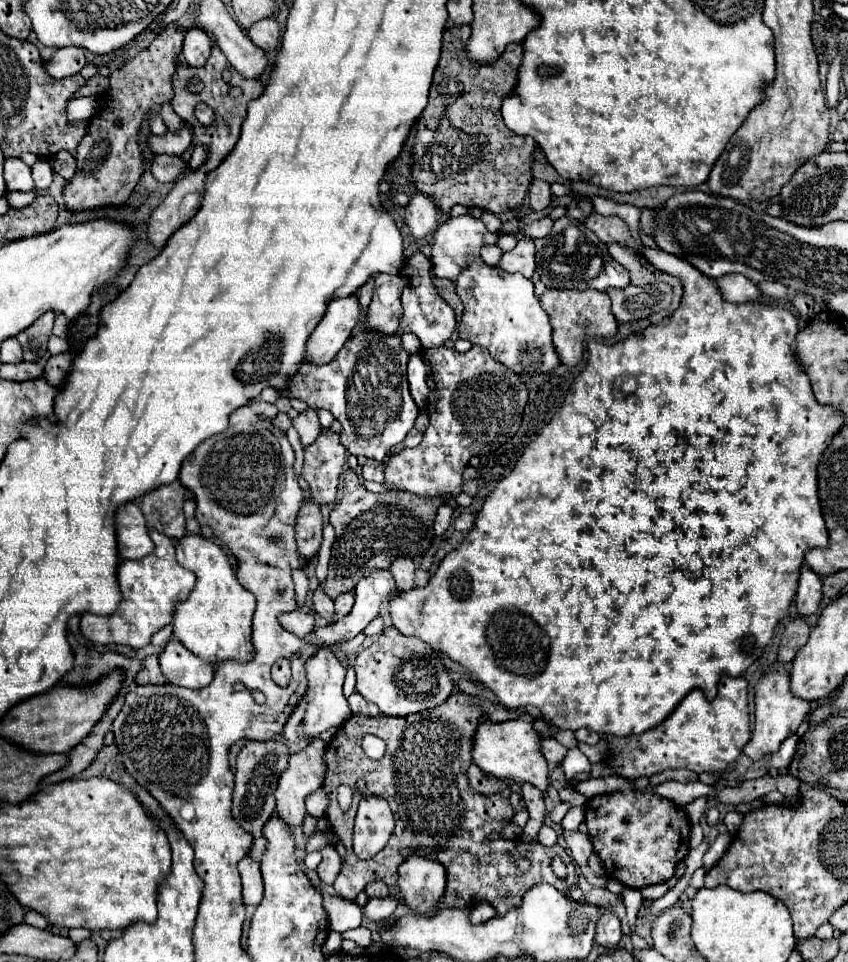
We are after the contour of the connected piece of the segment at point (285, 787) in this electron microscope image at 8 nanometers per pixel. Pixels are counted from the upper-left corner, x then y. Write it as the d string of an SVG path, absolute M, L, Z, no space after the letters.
M313 740L311 746L307 744L303 750L293 752L289 756L289 766L281 772L277 788L275 788L275 800L277 800L277 812L279 816L289 824L289 826L299 826L303 824L305 818L305 796L315 792L317 788L323 786L323 778L325 778L325 744L323 740Z

